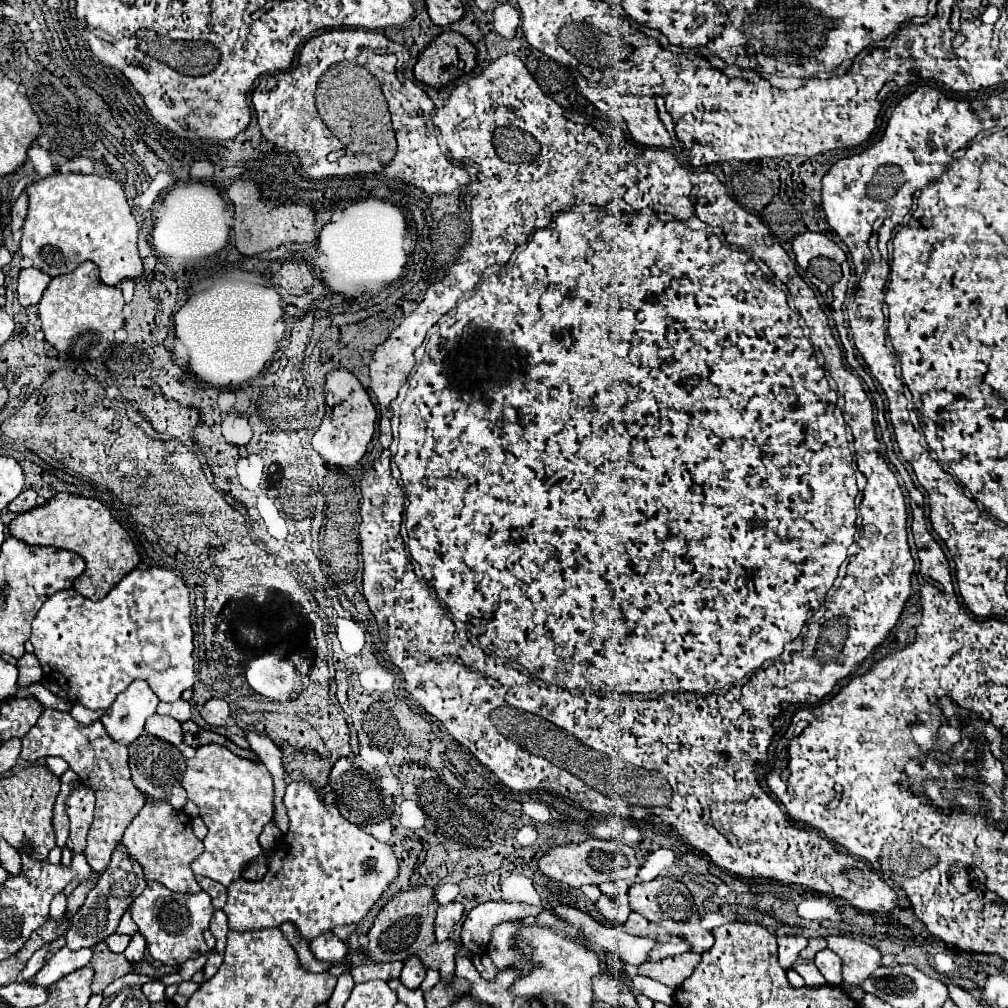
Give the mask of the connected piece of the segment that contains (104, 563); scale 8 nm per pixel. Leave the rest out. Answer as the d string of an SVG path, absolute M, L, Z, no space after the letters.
M57 493L49 503L17 515L9 523L9 533L29 545L51 545L81 555L87 563L83 575L75 579L75 591L91 601L103 599L125 573L137 567L139 555L129 533L111 517L109 509L97 499Z

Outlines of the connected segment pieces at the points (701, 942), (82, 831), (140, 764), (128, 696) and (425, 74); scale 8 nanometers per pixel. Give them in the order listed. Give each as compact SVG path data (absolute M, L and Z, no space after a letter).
M653 879L649 883L637 883L629 889L629 905L633 911L641 913L647 921L663 925L669 933L681 937L687 945L691 945L691 951L703 953L705 949L711 949L713 935L701 927L697 907L691 901L691 895L683 883L673 879Z
M79 785L67 799L67 815L71 819L71 835L67 839L67 847L73 855L83 853L85 849L85 837L93 821L93 809L95 793L85 785Z
M143 733L139 737L139 743L129 745L129 769L133 773L135 787L139 791L143 791L147 803L167 801L175 809L185 807L187 795L185 795L185 789L181 787L181 779L183 779L183 773L185 773L185 757L181 755L181 751L177 747L173 747L167 741L157 739L149 733Z
M137 679L125 693L119 693L109 709L105 709L101 723L117 743L131 743L143 733L145 721L155 713L157 703L159 699L149 685Z
M455 31L441 33L421 53L415 65L417 81L431 87L445 87L477 67L477 49Z

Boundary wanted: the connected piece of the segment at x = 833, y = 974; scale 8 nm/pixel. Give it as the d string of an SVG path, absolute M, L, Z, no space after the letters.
M829 947L821 949L821 951L815 955L813 963L817 965L817 969L819 969L821 975L827 979L829 985L839 985L839 983L841 983L841 959L839 959Z

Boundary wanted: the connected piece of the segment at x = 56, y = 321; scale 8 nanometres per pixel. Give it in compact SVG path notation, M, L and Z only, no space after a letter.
M93 261L81 263L75 271L57 275L39 301L39 319L45 339L63 355L75 361L97 359L111 343L113 333L123 327L123 295L119 287L105 285Z

